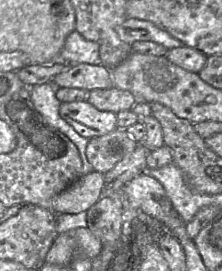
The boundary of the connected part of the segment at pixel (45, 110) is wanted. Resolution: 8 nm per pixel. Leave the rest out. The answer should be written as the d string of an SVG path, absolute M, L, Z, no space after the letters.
M45 83L28 87L29 95L35 108L54 127L63 132L78 147L82 160L84 173L92 172L95 169L88 161L85 151L89 139L77 133L59 114L61 102L56 97L56 86L52 83Z

